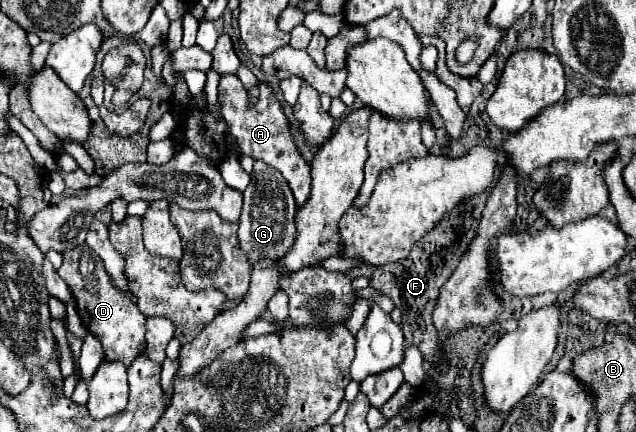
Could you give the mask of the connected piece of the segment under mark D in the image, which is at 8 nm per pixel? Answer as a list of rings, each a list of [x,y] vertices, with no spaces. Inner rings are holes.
[[[79,244],[77,248],[63,252],[63,264],[59,268],[59,276],[69,284],[75,300],[79,316],[85,328],[95,334],[105,350],[107,360],[119,360],[129,366],[137,356],[139,348],[145,344],[145,314],[137,308],[137,302],[125,292],[117,290],[111,276],[107,274],[103,260],[93,254],[87,244]]]

